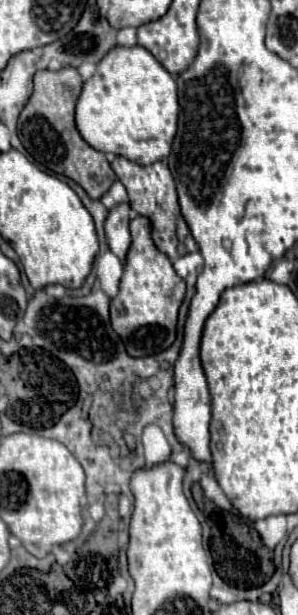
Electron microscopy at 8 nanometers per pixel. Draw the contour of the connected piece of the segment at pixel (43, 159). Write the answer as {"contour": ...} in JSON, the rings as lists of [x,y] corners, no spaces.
{"contour":[[[64,68],[58,72],[36,72],[34,92],[18,120],[18,138],[26,152],[34,158],[34,162],[38,162],[54,174],[68,176],[78,186],[82,186],[92,200],[98,200],[104,192],[108,192],[108,188],[116,180],[116,174],[112,172],[106,156],[88,146],[76,130],[74,106],[80,96],[80,90],[82,78],[76,68]]]}

